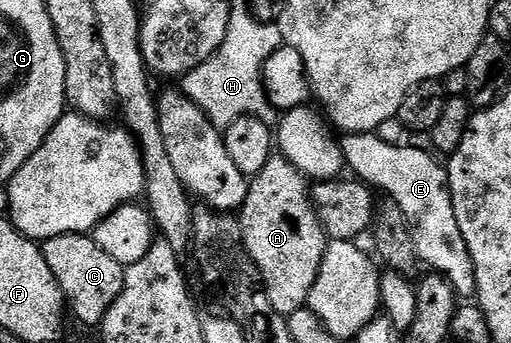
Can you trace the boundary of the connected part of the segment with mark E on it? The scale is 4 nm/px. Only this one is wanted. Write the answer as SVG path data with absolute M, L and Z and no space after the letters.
M351 132L342 135L340 141L348 171L358 181L368 184L370 189L385 192L381 194L394 200L403 210L413 235L418 261L422 265L430 264L434 273L444 276L458 297L472 297L475 292L473 263L467 242L463 242L463 234L459 234L459 222L455 222L449 173L442 161L421 148L383 142L371 132Z

